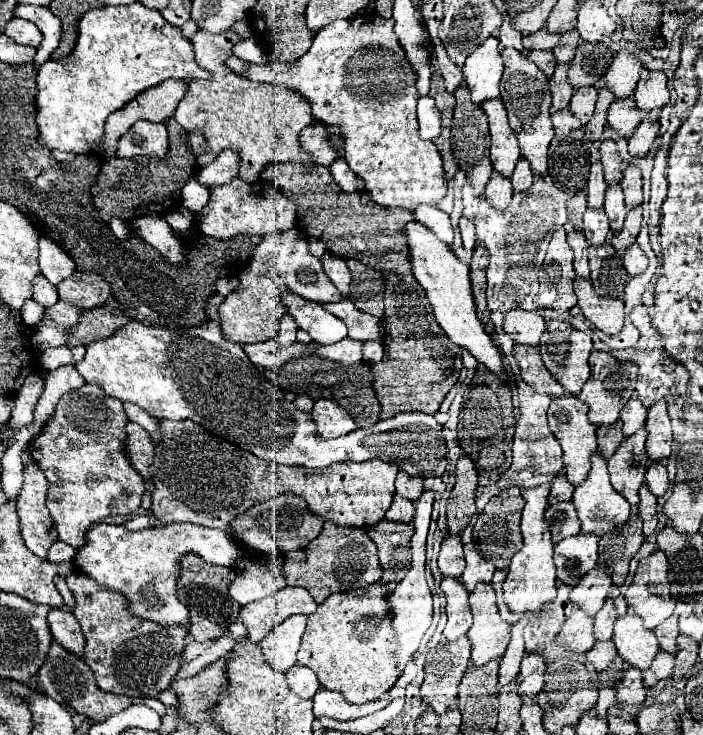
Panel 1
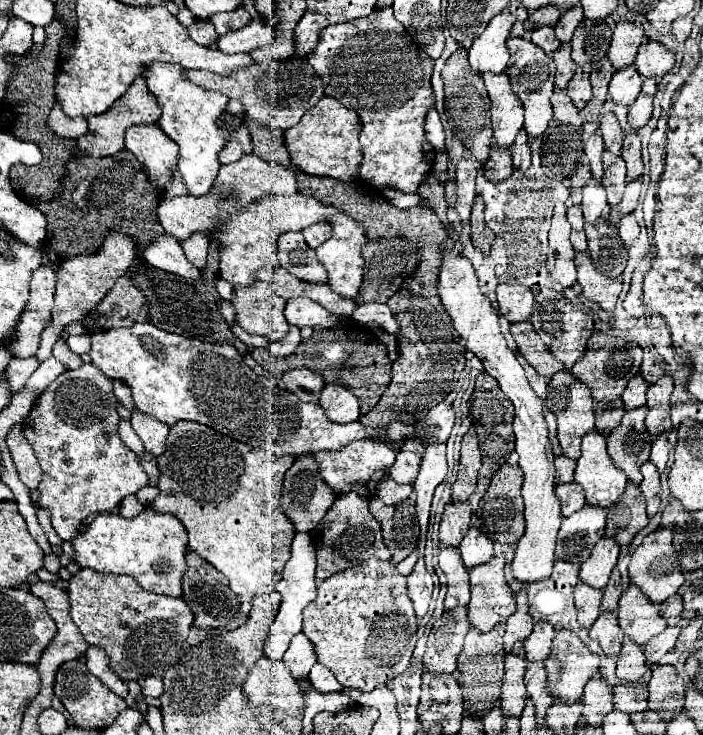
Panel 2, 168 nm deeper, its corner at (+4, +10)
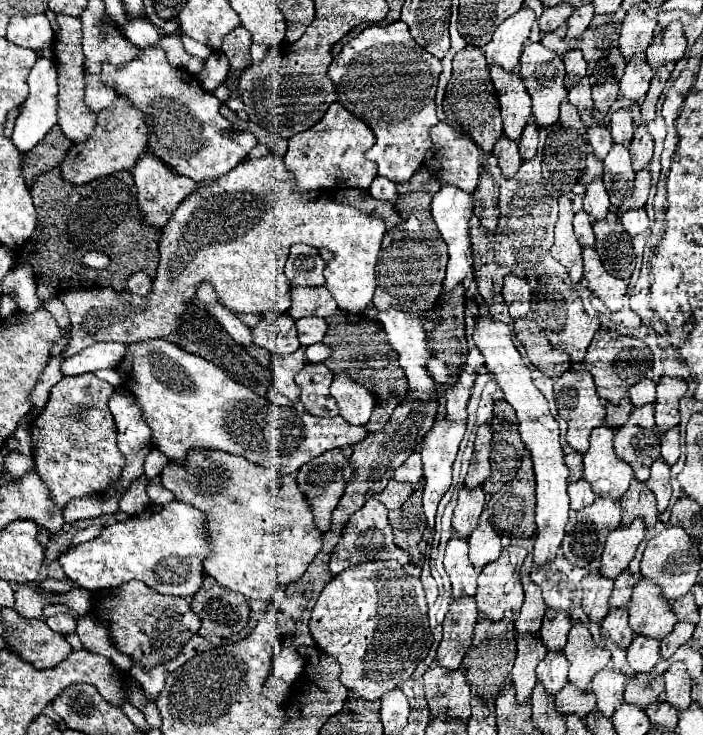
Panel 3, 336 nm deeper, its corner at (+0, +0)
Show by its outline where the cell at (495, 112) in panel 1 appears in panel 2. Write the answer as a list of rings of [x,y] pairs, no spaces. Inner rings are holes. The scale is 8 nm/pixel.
[[[498,74],[498,76],[482,76],[490,102],[492,102],[492,130],[494,130],[494,142],[508,150],[514,140],[516,134],[522,130],[522,122],[524,122],[524,112],[522,112],[522,104],[520,100],[512,94],[510,82],[506,74]]]

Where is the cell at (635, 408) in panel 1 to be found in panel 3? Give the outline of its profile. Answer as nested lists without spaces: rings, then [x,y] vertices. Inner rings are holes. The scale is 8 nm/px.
[[[642,378],[628,390],[628,396],[632,398],[634,406],[652,404],[656,400],[656,382],[650,378]]]

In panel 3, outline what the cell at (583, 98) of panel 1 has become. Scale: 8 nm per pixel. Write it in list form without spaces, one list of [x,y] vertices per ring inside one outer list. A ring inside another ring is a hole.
[[[582,78],[578,84],[574,84],[572,90],[568,92],[568,100],[578,108],[578,112],[580,112],[582,116],[584,116],[584,114],[590,114],[592,108],[594,108],[590,80],[588,80],[588,78]]]

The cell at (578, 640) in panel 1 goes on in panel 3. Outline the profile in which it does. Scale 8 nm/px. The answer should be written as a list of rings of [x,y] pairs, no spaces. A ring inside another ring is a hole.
[[[592,572],[584,578],[582,588],[584,588],[582,606],[584,606],[590,622],[602,622],[610,610],[608,600],[610,600],[610,594],[614,588],[614,580],[604,578],[598,572]]]

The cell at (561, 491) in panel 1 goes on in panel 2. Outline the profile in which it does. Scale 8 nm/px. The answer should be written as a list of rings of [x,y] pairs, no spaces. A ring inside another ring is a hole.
[[[556,456],[556,484],[568,484],[574,476],[576,462],[566,456]]]

